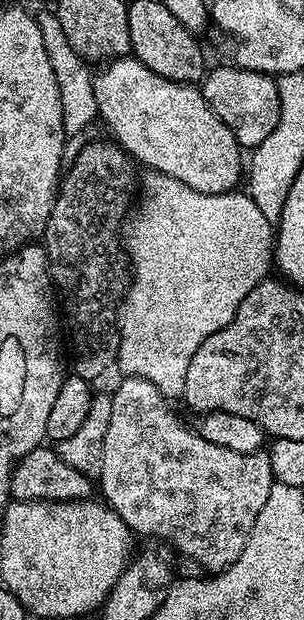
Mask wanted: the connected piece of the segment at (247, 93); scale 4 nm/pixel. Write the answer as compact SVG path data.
M227 63L219 69L211 68L200 88L208 107L212 107L220 123L232 131L236 143L243 150L254 150L268 139L268 135L272 135L272 131L276 131L276 123L280 123L280 91L277 80L271 74L239 69Z

